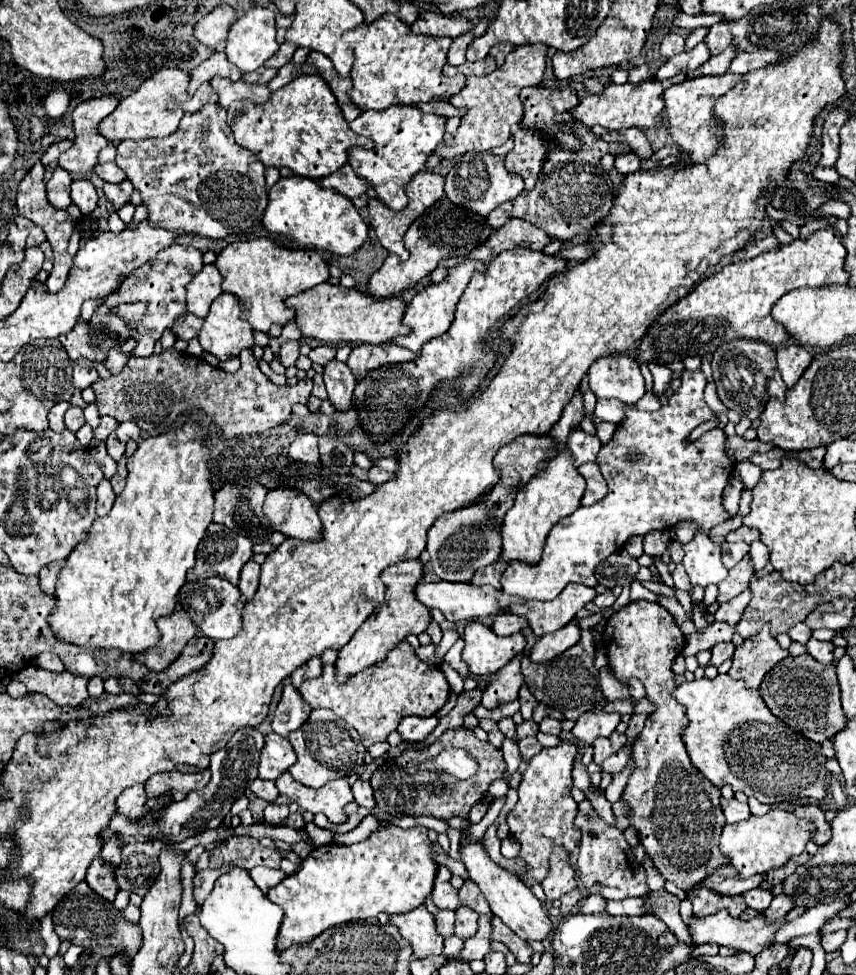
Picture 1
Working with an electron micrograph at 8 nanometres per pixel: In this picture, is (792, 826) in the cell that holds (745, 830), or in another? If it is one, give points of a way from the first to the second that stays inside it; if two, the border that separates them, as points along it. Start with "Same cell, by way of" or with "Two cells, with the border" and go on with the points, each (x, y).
Same cell, by way of (769, 834)

